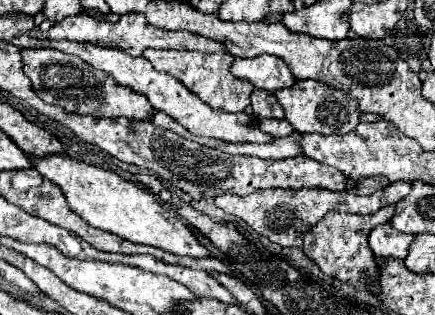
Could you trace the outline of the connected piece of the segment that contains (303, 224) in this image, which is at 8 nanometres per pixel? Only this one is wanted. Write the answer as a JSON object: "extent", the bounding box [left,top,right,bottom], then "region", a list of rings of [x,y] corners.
{"extent":[215,183,411,247],"region":[[[389,183],[385,189],[377,191],[375,195],[369,197],[355,197],[351,193],[333,193],[333,191],[323,191],[319,187],[305,187],[299,191],[287,191],[287,189],[271,189],[271,191],[255,191],[251,195],[217,195],[215,203],[223,207],[225,213],[231,213],[239,219],[243,219],[247,225],[251,225],[261,237],[269,239],[271,243],[283,245],[283,247],[301,247],[303,245],[303,235],[311,231],[317,221],[321,221],[327,211],[347,211],[347,213],[375,213],[385,205],[397,203],[411,191],[411,183]]]}

